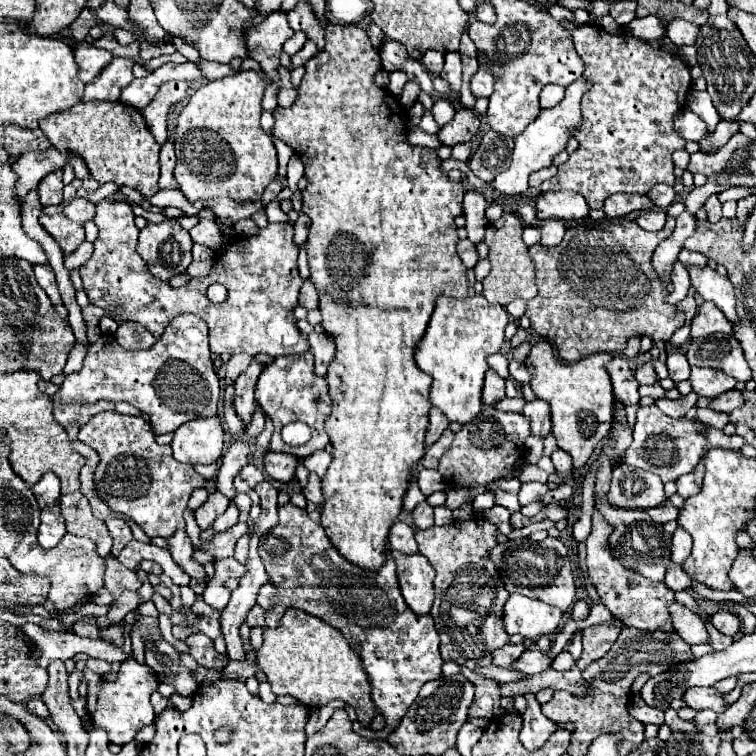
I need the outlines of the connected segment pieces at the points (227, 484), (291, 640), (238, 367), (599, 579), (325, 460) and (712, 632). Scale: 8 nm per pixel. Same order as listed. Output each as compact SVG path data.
M247 440L233 442L227 454L221 458L221 468L217 474L217 490L223 492L227 498L235 498L237 490L233 488L233 478L247 462L249 462L249 442Z
M291 608L285 612L277 628L263 628L263 646L257 652L257 664L267 674L267 682L277 696L289 694L301 704L313 708L321 708L333 700L343 700L355 708L357 720L365 728L375 716L371 682L359 654L337 628L309 612Z
M233 356L227 364L225 364L225 380L237 380L239 374L249 366L251 362L251 356Z
M595 512L593 514L593 530L591 530L589 538L585 540L585 544L587 544L585 560L587 560L587 568L589 568L589 578L591 578L593 586L597 588L601 602L611 610L613 616L623 620L625 626L633 626L639 630L651 630L651 632L655 632L655 630L673 632L669 606L677 602L675 592L665 582L647 580L639 574L627 572L627 568L623 568L621 564L615 564L615 560L611 560L611 554L605 548L609 534L611 534L611 526L599 516L599 512Z
M329 450L313 452L311 456L307 456L307 458L303 460L303 464L305 464L305 468L307 468L309 472L315 472L317 476L323 476L323 474L327 472L329 464L331 464L331 452L329 452Z
M708 623L708 625L706 625L706 628L707 632L709 632L709 644L715 650L724 650L729 644L733 642L732 638L720 633L711 623Z

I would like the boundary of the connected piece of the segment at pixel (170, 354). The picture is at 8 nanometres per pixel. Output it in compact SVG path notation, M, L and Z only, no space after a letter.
M195 314L177 316L171 320L163 336L147 350L125 350L107 334L101 334L101 338L89 346L83 368L65 376L65 382L51 400L53 404L81 402L83 406L99 400L125 400L149 416L151 428L157 436L175 432L189 420L215 416L219 380L213 372L207 324Z

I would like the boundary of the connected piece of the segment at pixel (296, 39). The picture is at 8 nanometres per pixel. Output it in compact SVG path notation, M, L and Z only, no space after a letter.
M295 32L295 36L293 36L293 38L289 38L289 40L283 44L283 50L285 50L289 56L293 56L295 52L299 52L299 50L303 48L305 40L307 40L305 32Z

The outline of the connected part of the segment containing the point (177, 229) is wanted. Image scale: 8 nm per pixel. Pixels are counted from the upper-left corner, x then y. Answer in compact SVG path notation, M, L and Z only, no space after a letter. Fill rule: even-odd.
M175 220L147 224L139 234L137 250L147 262L151 274L159 280L183 274L191 264L193 240Z

